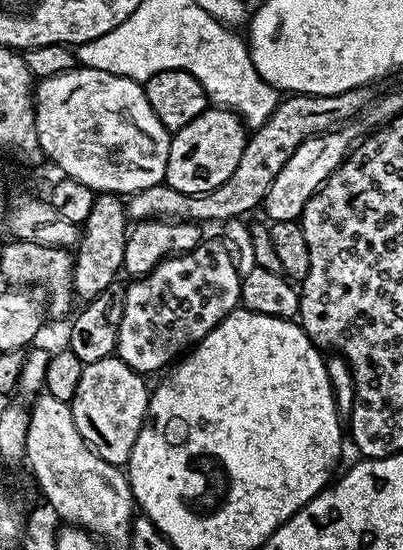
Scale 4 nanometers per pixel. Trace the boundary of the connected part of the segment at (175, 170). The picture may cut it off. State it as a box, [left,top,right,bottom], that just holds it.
[164,106,248,196]

